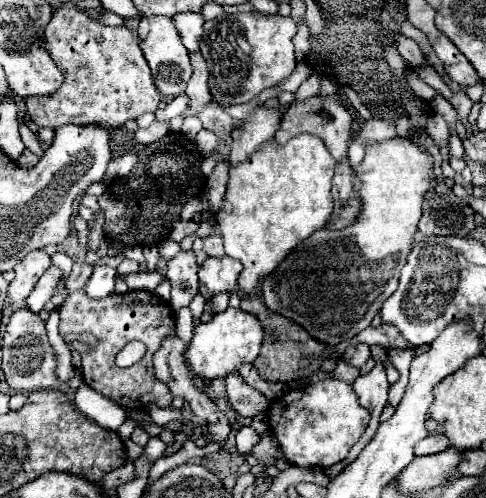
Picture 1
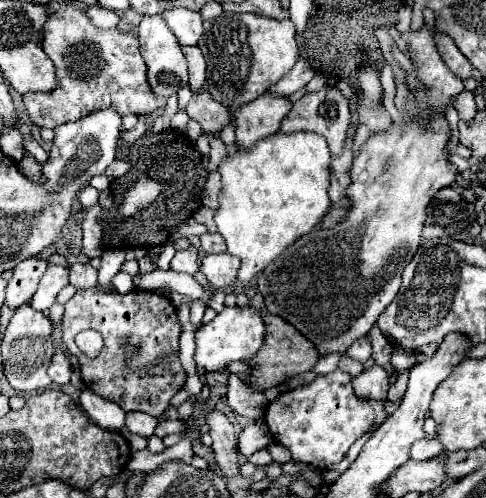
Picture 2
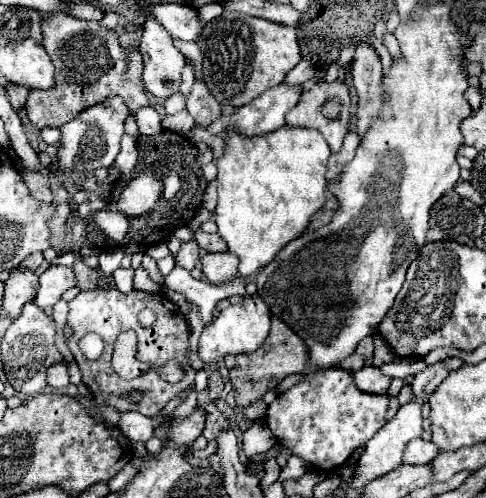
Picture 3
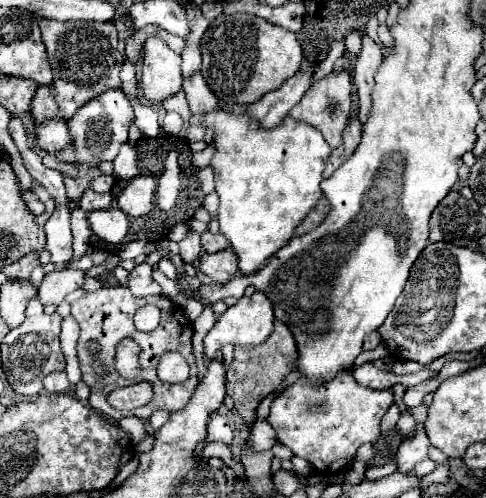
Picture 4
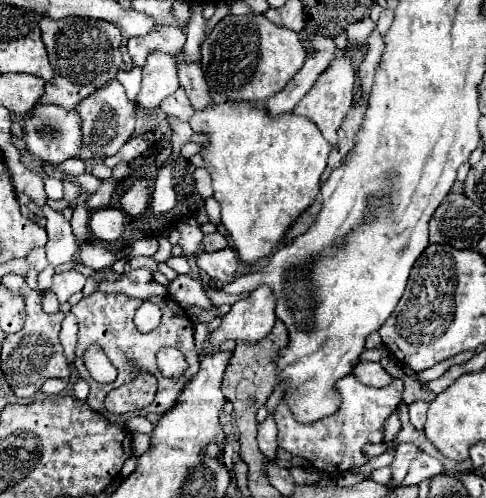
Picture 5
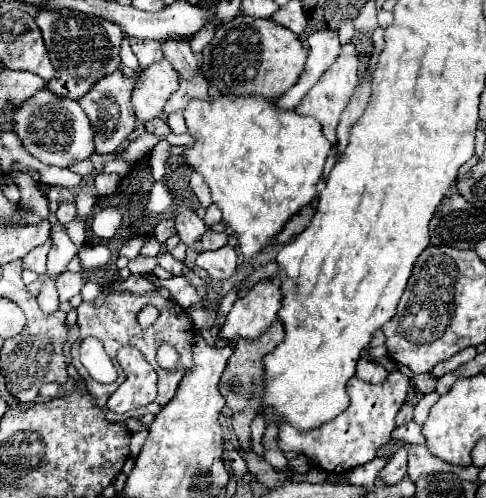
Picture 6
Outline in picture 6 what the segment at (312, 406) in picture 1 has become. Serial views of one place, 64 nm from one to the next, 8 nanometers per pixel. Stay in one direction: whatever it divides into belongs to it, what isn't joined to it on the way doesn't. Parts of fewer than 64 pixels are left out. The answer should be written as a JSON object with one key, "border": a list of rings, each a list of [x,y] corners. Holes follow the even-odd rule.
{"border":[[[396,370],[388,374],[383,384],[370,384],[352,378],[348,382],[348,394],[350,394],[350,408],[346,408],[338,418],[330,420],[322,428],[316,428],[312,432],[298,432],[296,428],[282,424],[278,434],[278,446],[282,452],[288,450],[300,450],[306,456],[314,458],[324,470],[328,472],[348,472],[356,466],[362,466],[376,458],[376,450],[392,440],[392,430],[396,428],[394,416],[405,403],[408,386],[411,379]]]}

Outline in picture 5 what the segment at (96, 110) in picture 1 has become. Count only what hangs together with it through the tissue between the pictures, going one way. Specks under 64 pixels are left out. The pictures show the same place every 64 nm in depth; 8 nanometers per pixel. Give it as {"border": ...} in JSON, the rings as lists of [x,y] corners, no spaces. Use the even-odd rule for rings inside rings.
{"border":[[[44,16],[40,18],[38,24],[42,30],[42,40],[46,44],[50,64],[54,68],[54,78],[46,82],[46,92],[40,96],[40,102],[58,104],[72,110],[86,96],[94,94],[96,90],[100,90],[102,86],[116,78],[122,66],[120,54],[122,34],[118,26],[106,20],[92,20],[82,16],[64,20],[52,20]]]}

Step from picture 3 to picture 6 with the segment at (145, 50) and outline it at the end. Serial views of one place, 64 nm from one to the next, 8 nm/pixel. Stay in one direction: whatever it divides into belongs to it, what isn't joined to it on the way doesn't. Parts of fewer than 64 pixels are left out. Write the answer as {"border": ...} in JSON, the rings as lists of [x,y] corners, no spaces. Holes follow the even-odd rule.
{"border":[[[160,60],[144,68],[132,92],[134,114],[140,122],[154,120],[162,114],[170,94],[178,90],[178,76],[168,60]]]}

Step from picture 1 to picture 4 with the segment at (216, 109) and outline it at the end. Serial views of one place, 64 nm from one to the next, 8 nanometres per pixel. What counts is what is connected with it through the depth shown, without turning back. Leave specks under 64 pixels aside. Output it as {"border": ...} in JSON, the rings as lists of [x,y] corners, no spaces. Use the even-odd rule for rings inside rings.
{"border":[[[196,72],[188,80],[184,80],[182,90],[186,92],[190,110],[194,114],[206,114],[206,112],[218,108],[218,100],[216,100],[216,96],[212,96],[212,90],[206,86],[200,72]]]}

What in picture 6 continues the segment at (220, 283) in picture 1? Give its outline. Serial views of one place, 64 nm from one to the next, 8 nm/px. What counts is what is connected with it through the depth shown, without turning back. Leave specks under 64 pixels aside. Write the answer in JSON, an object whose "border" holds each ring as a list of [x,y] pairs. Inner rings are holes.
{"border":[[[228,244],[214,252],[200,252],[196,258],[196,266],[204,268],[212,280],[226,280],[236,270],[236,252]]]}

